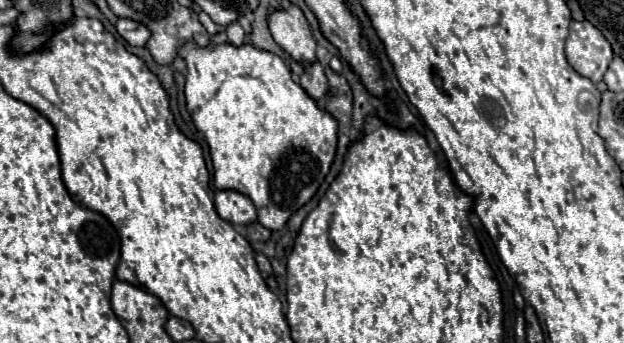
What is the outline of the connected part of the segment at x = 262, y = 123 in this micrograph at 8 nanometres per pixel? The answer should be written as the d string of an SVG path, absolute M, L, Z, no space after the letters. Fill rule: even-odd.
M193 41L181 45L177 53L187 65L185 103L197 131L209 145L215 189L235 189L247 195L257 209L257 221L271 231L281 229L323 183L335 157L337 121L327 111L319 109L293 81L289 67L275 53L257 49L249 43L241 47L231 43L201 47Z

